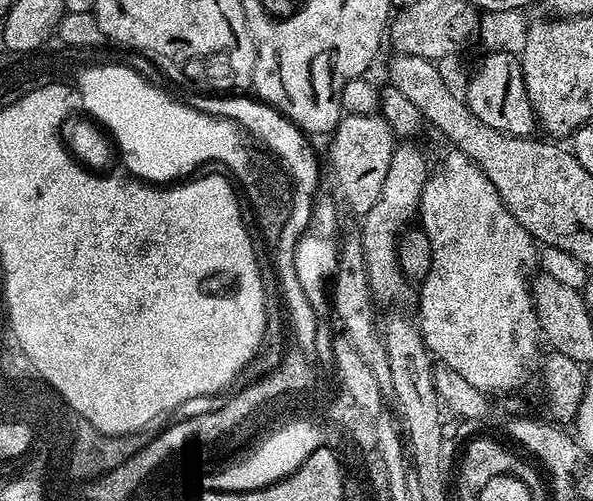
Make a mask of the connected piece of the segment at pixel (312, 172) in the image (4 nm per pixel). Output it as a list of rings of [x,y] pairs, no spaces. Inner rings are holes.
[[[277,109],[273,110],[273,115],[251,115],[251,125],[245,131],[259,139],[269,150],[270,154],[275,153],[280,164],[290,176],[293,183],[291,212],[287,217],[286,226],[276,238],[277,255],[275,257],[275,273],[280,286],[283,311],[290,319],[293,319],[295,335],[299,347],[312,347],[319,343],[319,321],[315,309],[307,297],[307,287],[303,285],[298,277],[298,257],[295,253],[296,246],[301,236],[308,232],[311,224],[311,214],[313,212],[314,200],[317,197],[321,183],[321,165],[317,155],[310,143],[312,141],[293,121],[287,119]],[[279,119],[279,123],[275,121]]]

